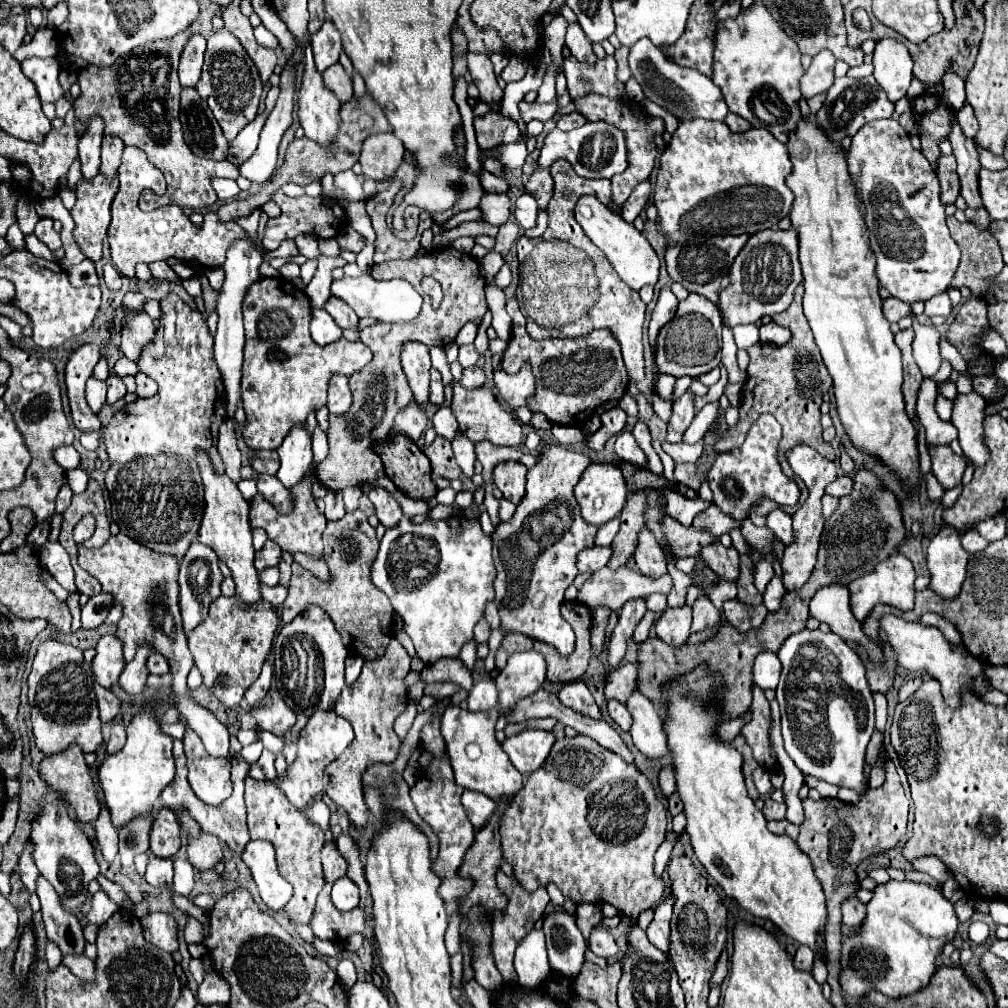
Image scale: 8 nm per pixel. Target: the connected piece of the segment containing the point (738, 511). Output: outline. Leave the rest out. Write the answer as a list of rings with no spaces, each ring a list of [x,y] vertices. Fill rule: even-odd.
[[[761,414],[759,420],[753,422],[753,426],[747,434],[747,440],[741,448],[717,454],[715,462],[711,464],[711,468],[707,472],[707,482],[713,490],[713,502],[723,512],[729,512],[729,516],[733,516],[737,520],[743,520],[743,518],[747,518],[749,508],[761,496],[767,496],[781,506],[797,504],[797,500],[799,500],[797,484],[791,482],[777,466],[775,454],[777,454],[779,438],[781,438],[779,422],[769,414]]]

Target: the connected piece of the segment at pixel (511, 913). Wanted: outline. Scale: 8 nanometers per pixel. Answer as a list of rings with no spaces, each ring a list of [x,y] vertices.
[[[503,872],[497,874],[497,888],[501,888],[501,892],[507,896],[507,910],[505,914],[497,914],[497,918],[493,918],[493,958],[497,970],[503,976],[503,982],[517,984],[517,974],[513,968],[513,952],[517,950],[519,940],[523,940],[529,934],[529,930],[535,928],[535,922],[543,918],[545,906],[549,904],[549,894],[545,888],[539,888],[537,892],[525,892],[521,890],[515,878],[507,878]]]

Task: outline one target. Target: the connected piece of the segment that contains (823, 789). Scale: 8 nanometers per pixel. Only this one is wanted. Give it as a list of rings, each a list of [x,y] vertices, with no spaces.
[[[805,776],[805,784],[811,786],[811,788],[815,788],[815,790],[819,790],[819,794],[823,798],[837,798],[839,786],[835,786],[835,784],[827,784],[823,780],[817,780],[815,776]]]

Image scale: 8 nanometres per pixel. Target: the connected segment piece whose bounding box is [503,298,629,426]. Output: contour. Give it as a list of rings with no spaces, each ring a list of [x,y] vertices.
[[[515,298],[507,302],[507,312],[513,318],[513,330],[505,350],[503,370],[517,372],[523,362],[533,366],[537,392],[527,404],[533,412],[543,412],[553,424],[579,426],[587,420],[591,410],[605,402],[621,400],[621,396],[627,392],[629,378],[621,350],[609,330],[595,330],[589,336],[575,340],[533,340],[525,330],[525,316],[521,314]]]

